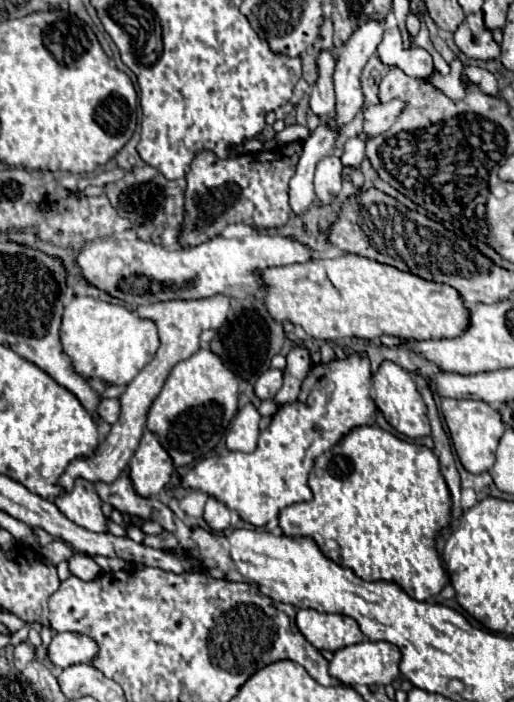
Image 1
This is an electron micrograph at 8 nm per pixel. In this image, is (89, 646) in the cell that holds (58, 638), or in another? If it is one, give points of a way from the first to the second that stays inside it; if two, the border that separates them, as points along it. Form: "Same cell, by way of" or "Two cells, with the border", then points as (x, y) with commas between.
Same cell, by way of (74, 654)

